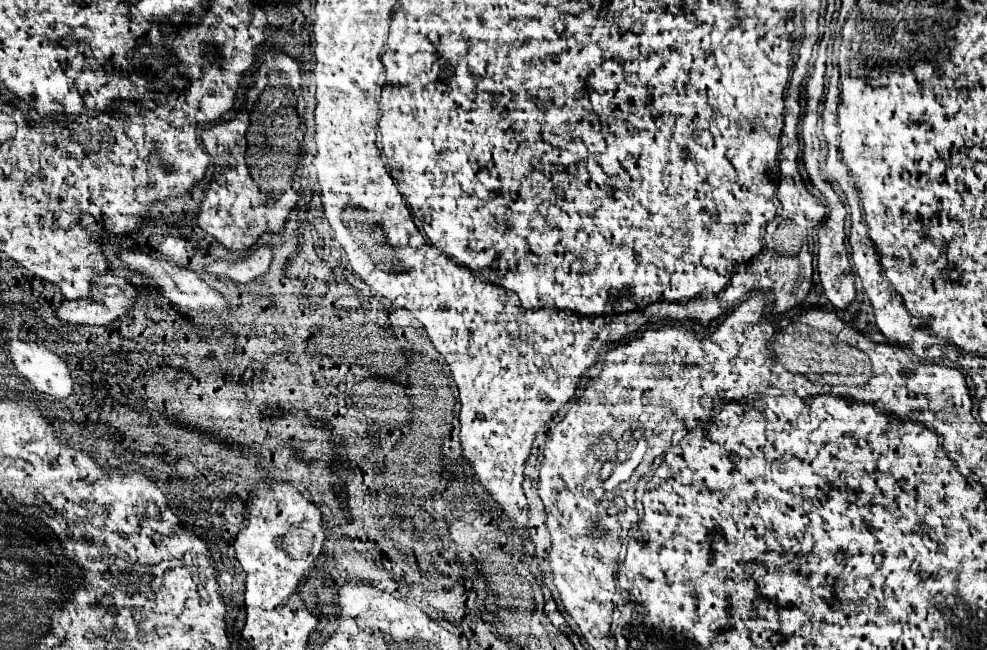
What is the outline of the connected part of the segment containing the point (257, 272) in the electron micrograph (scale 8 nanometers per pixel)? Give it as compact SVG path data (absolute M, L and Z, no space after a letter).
M270 244L261 245L253 255L249 255L245 261L227 263L227 261L215 261L207 267L211 275L217 277L229 277L237 283L249 283L257 277L261 277L271 263L273 257L273 246Z

